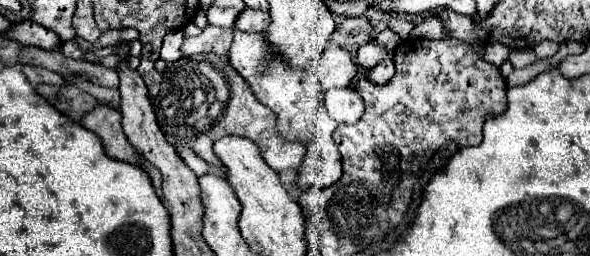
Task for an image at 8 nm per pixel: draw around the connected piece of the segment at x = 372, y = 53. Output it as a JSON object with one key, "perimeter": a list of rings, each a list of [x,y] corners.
{"perimeter":[[[365,44],[363,48],[357,50],[355,62],[359,68],[363,70],[371,70],[379,60],[383,60],[383,56],[387,56],[387,48],[383,46],[375,46],[375,44]]]}

